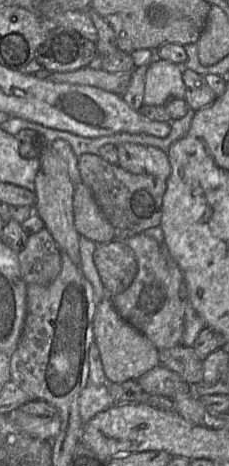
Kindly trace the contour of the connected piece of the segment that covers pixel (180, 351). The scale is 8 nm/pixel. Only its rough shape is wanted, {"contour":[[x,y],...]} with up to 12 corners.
{"contour":[[192,347],[158,350],[162,366],[192,388],[201,384],[203,361]]}

